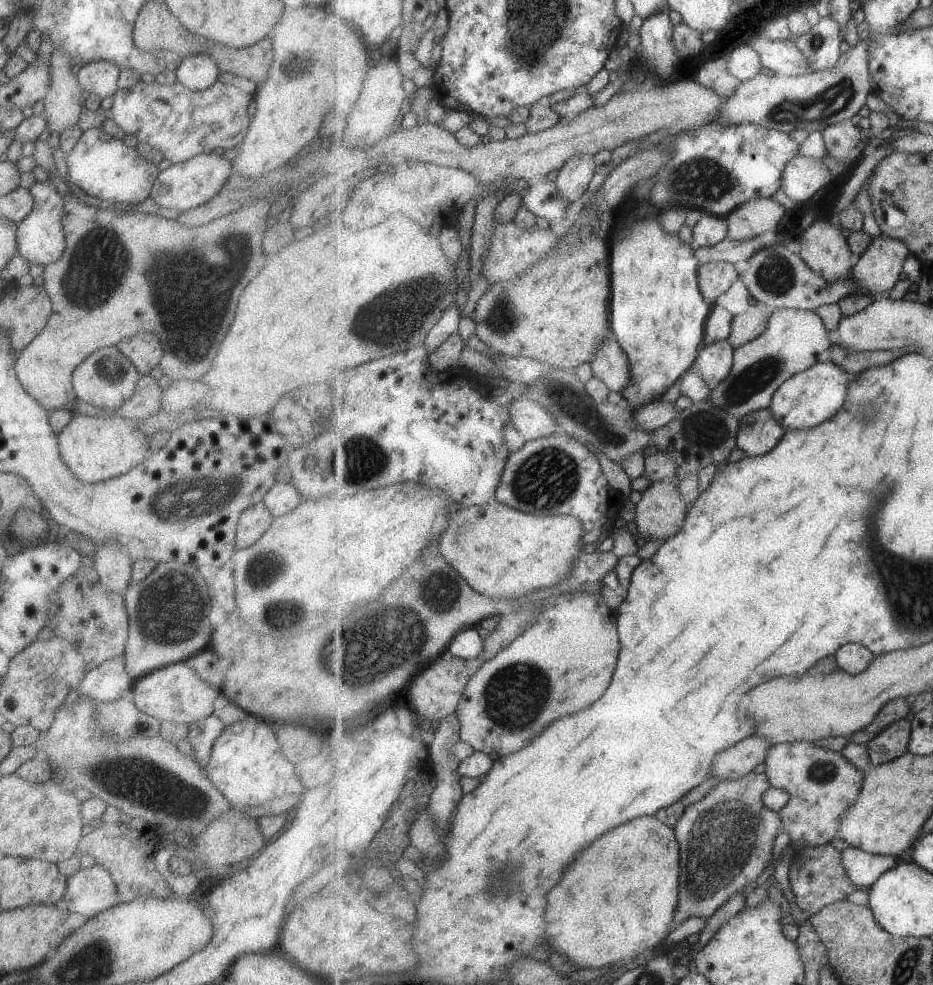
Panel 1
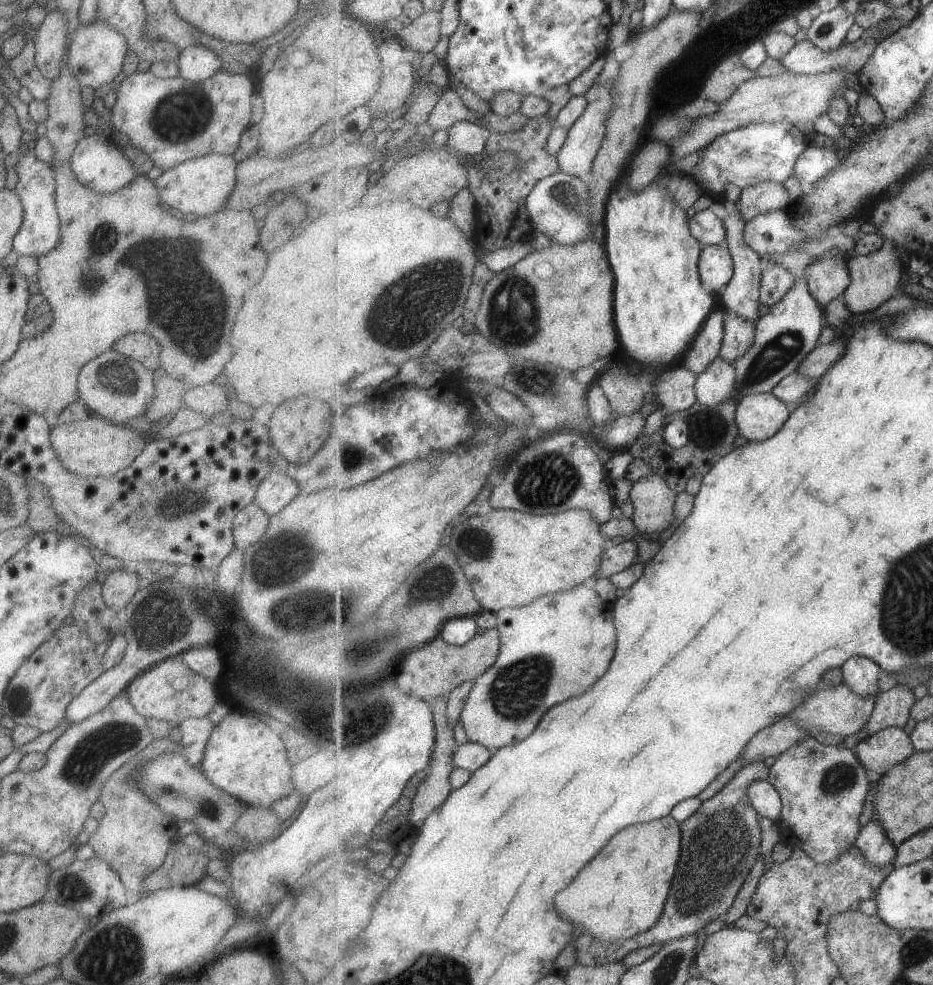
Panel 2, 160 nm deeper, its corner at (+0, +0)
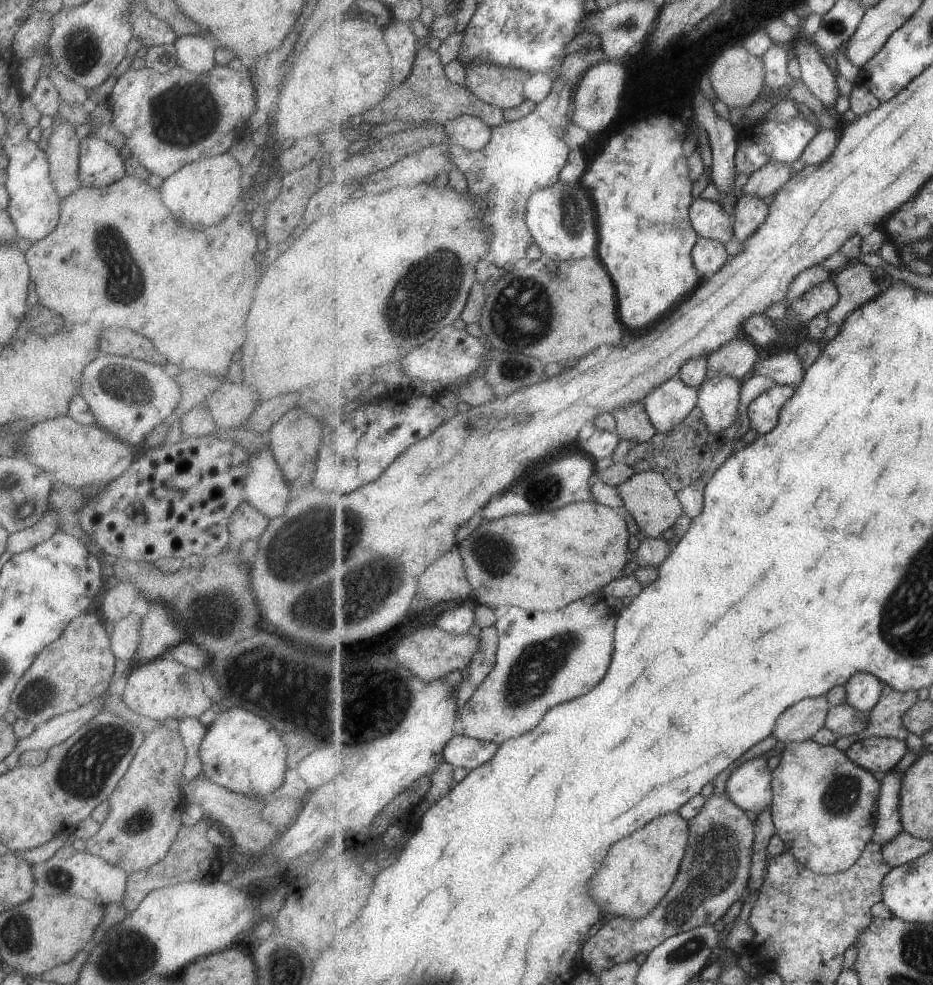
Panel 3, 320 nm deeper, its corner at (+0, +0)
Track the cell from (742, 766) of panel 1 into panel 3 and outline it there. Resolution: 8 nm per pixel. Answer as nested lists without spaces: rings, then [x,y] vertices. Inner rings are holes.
[[[827,695],[818,697],[809,697],[790,706],[778,718],[773,736],[777,739],[778,746],[783,747],[795,742],[803,742],[812,738],[812,736],[826,726],[826,719],[832,704]]]

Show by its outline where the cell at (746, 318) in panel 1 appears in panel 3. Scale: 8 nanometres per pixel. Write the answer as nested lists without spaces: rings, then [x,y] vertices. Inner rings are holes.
[[[739,336],[735,341],[731,341],[728,345],[725,345],[708,358],[709,368],[706,376],[706,382],[707,380],[714,379],[715,377],[725,376],[743,381],[754,372],[754,366],[760,359],[759,348],[757,348],[757,346],[755,346],[755,344],[747,338],[747,336]]]

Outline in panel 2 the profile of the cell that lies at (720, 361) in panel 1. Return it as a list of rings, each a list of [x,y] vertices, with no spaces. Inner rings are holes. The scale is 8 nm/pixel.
[[[717,356],[711,364],[697,374],[696,390],[698,403],[709,408],[734,398],[736,368],[723,356]]]

